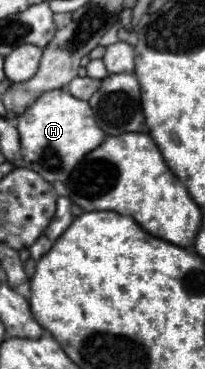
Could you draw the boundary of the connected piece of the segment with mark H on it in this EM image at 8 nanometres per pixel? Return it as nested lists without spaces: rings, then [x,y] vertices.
[[[54,89],[40,95],[24,115],[18,117],[18,133],[22,143],[22,163],[40,173],[48,183],[66,183],[74,167],[86,153],[104,141],[104,131],[96,125],[88,101],[74,99],[68,91]]]

